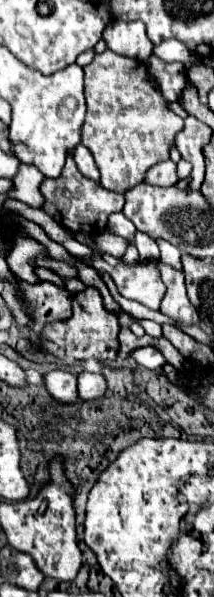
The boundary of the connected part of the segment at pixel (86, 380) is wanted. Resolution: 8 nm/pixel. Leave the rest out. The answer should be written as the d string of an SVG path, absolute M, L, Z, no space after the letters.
M81 372L77 378L77 394L79 400L95 400L101 398L107 388L107 382L101 374L91 374L91 372Z

